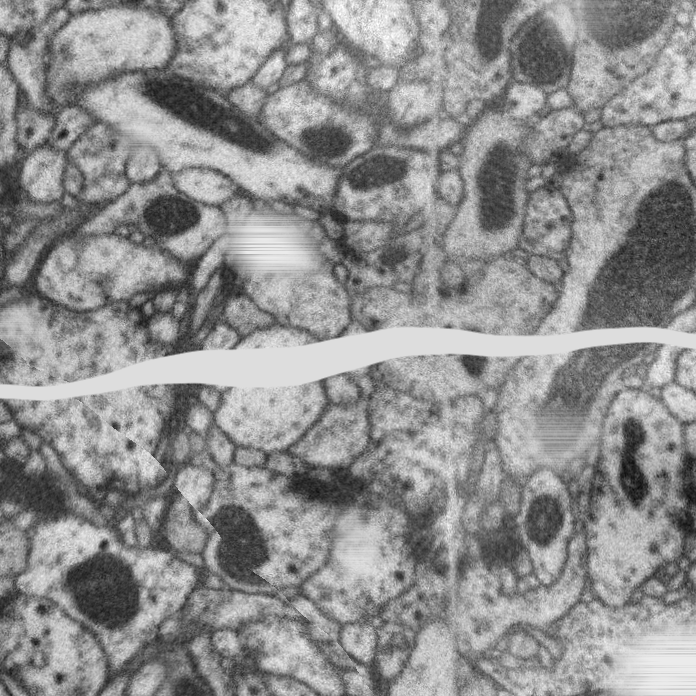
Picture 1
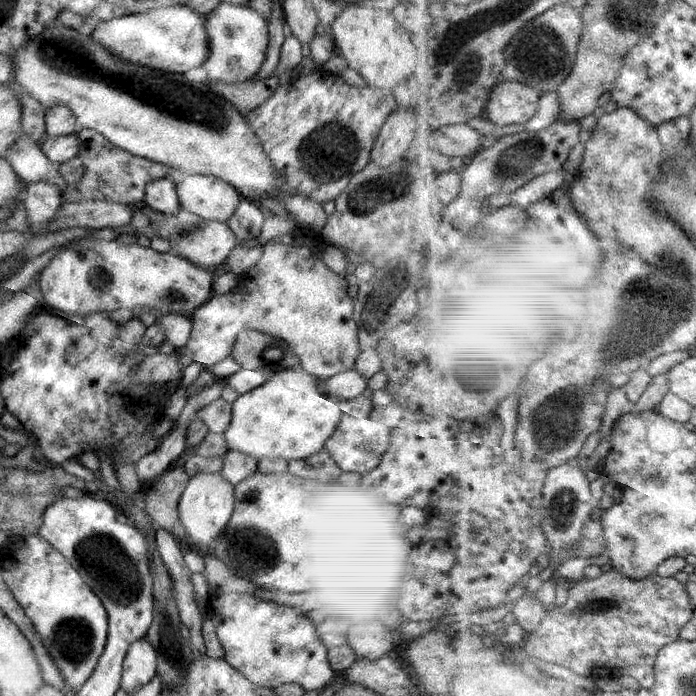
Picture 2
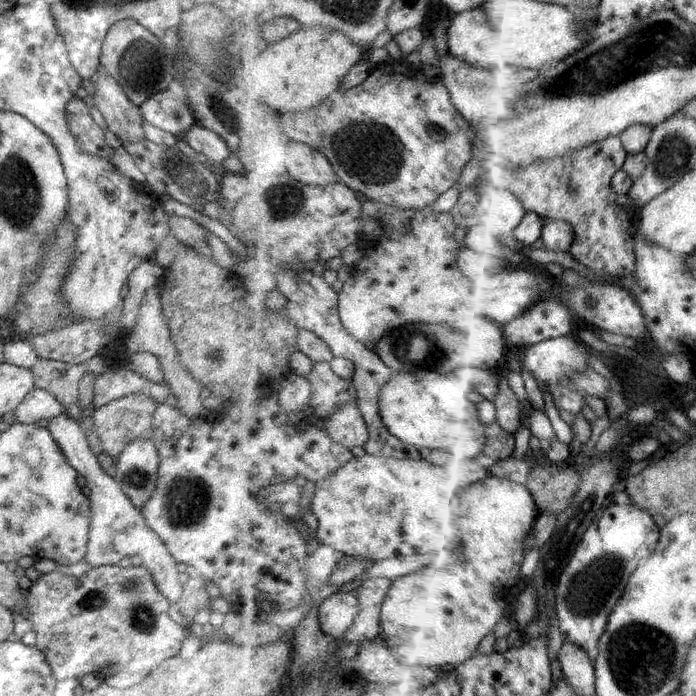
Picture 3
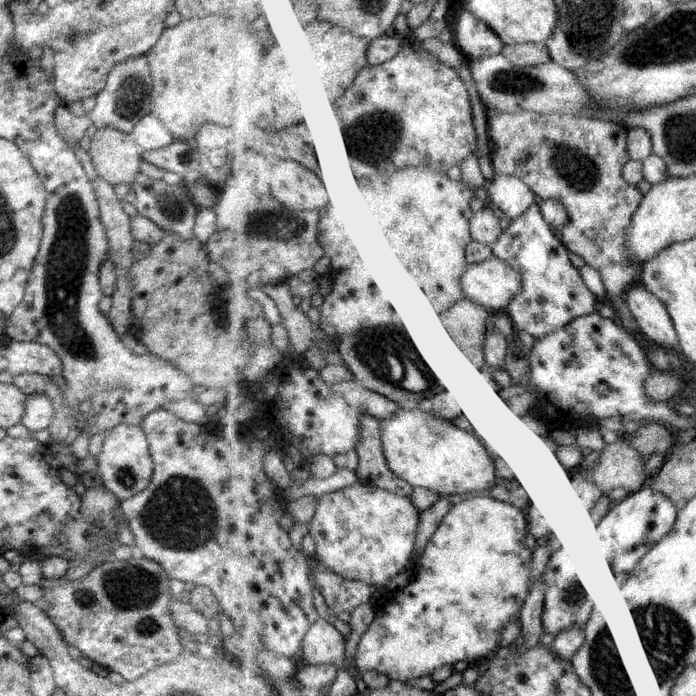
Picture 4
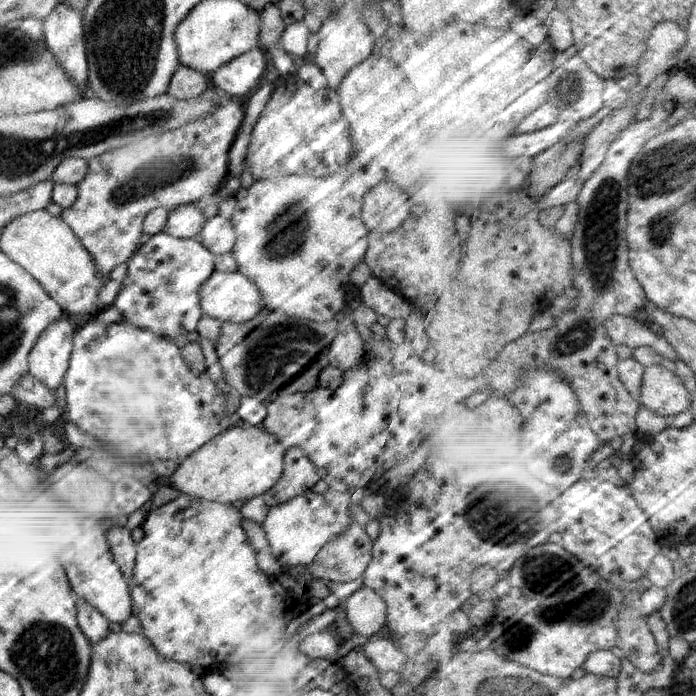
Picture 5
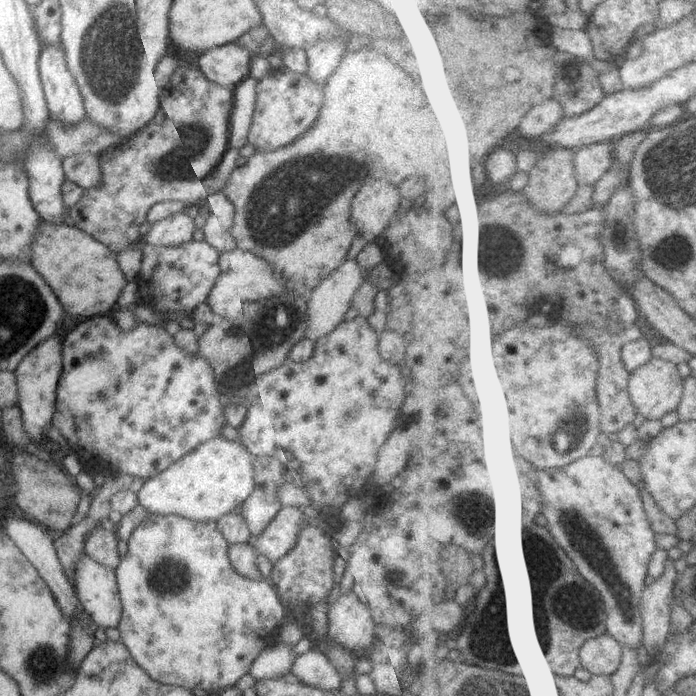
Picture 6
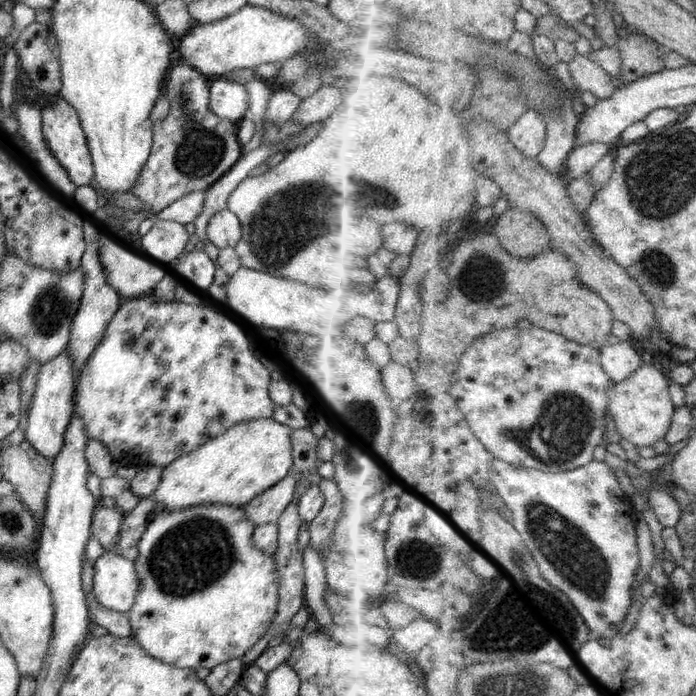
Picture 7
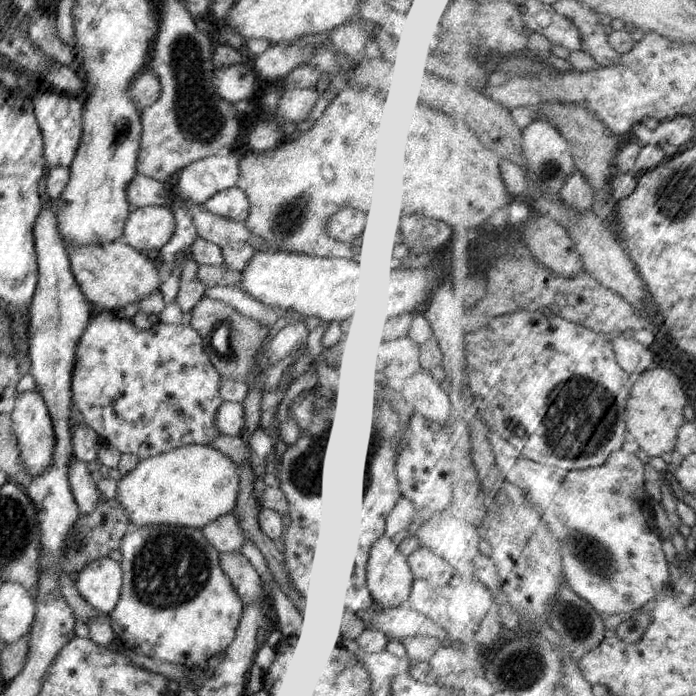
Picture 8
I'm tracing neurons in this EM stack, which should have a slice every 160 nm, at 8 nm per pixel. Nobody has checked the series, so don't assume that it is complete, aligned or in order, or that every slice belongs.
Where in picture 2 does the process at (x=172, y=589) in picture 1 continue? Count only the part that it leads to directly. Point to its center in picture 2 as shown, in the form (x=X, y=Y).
(x=112, y=558)

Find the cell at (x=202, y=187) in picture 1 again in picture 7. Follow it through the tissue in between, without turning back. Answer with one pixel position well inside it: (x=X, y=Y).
(x=165, y=241)

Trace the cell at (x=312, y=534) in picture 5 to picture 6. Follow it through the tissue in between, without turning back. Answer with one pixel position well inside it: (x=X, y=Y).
(x=275, y=541)

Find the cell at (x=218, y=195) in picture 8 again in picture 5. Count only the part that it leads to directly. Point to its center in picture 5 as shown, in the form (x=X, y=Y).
(x=217, y=236)

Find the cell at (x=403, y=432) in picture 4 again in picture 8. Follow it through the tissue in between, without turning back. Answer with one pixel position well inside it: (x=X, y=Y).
(x=187, y=486)

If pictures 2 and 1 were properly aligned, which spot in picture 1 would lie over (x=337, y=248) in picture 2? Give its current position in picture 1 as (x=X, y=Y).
(x=332, y=223)

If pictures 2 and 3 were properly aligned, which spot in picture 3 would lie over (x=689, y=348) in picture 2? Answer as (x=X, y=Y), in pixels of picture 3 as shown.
(x=4, y=341)

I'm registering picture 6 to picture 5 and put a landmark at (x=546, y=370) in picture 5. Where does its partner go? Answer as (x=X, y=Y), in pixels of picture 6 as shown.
(x=552, y=362)

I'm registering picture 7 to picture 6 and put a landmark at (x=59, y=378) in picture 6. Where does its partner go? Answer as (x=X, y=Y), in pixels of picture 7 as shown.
(x=82, y=370)

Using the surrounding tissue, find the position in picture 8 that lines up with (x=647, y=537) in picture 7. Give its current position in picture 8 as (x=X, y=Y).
(x=664, y=537)

